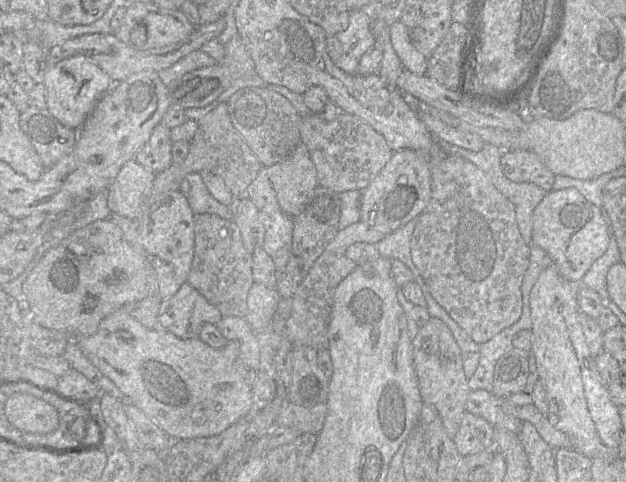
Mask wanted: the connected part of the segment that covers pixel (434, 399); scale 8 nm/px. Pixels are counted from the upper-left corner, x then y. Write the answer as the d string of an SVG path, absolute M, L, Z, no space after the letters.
M433 317L420 327L412 339L412 347L422 401L436 408L447 434L453 438L466 412L467 397L471 391L463 370L461 349L447 325Z

